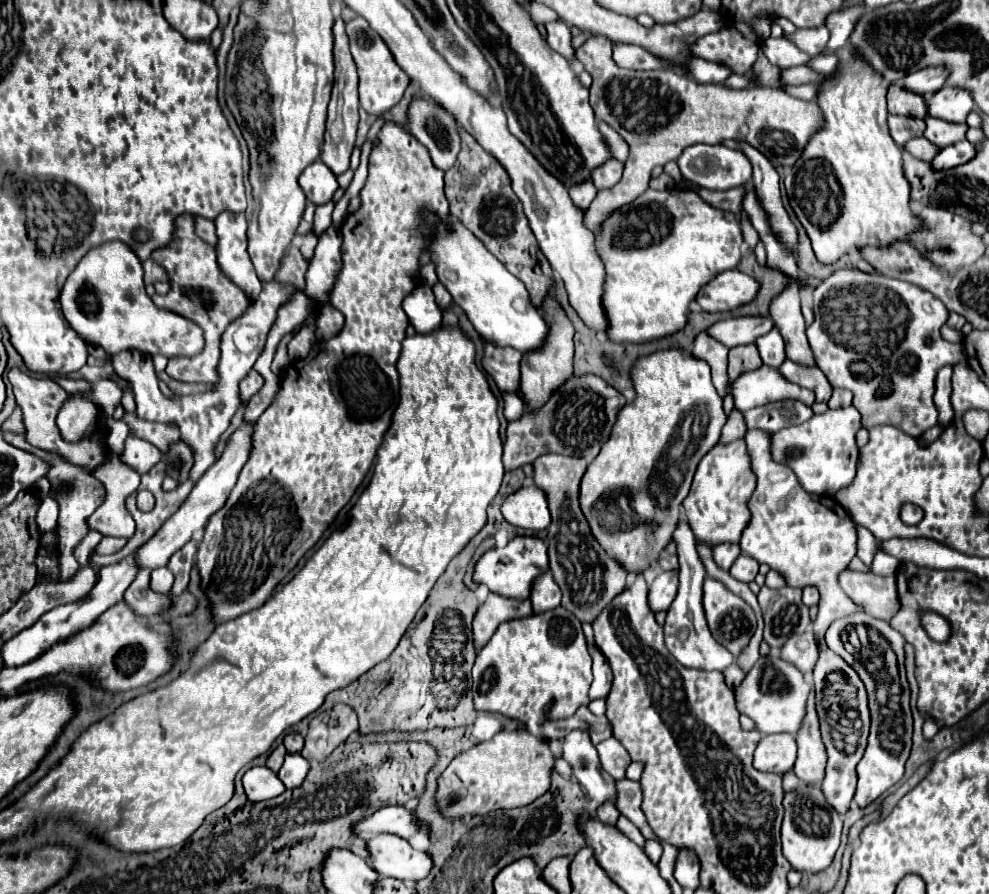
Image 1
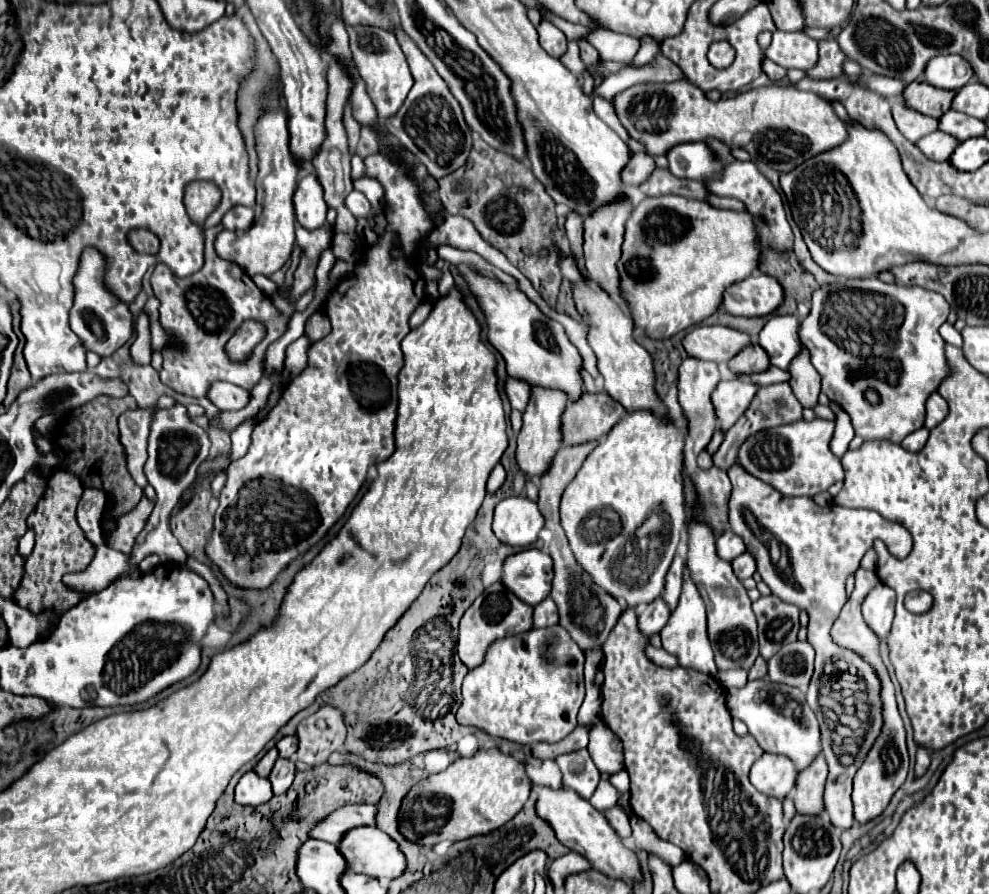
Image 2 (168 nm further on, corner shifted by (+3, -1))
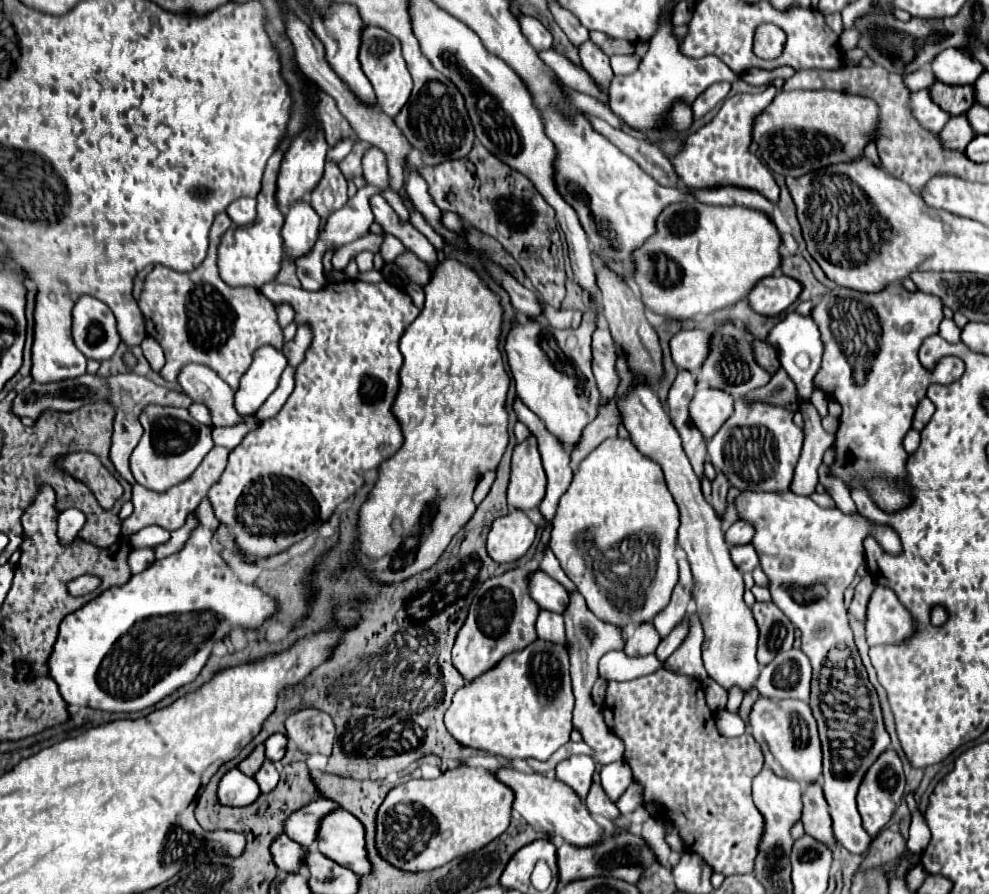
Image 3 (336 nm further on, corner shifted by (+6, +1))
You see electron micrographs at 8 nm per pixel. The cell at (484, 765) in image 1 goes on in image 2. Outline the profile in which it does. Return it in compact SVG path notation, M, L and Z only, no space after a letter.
M491 748L487 752L479 750L473 758L457 758L447 770L417 782L407 792L407 796L401 802L401 810L397 814L399 832L405 836L405 840L415 844L419 842L425 848L431 848L443 840L459 842L479 834L489 834L499 826L503 826L505 822L509 822L523 808L529 794L531 794L531 780L527 778L519 758L511 754L503 754L497 748Z

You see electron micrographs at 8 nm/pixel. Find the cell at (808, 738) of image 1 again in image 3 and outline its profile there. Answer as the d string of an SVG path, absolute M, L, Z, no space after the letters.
M812 782L810 786L804 788L802 804L804 804L802 808L804 830L832 848L832 820L828 814L828 804L822 786L818 782Z

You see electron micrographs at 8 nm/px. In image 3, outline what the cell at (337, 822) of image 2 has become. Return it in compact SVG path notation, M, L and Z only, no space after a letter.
M322 798L318 802L310 802L286 820L284 834L288 834L294 842L298 842L306 850L306 848L314 846L314 842L318 838L318 822L322 822L322 818L326 814L330 814L338 808L340 808L338 802L330 802L326 798Z

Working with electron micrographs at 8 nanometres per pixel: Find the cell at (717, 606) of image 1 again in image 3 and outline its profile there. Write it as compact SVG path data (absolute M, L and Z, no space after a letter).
M620 346L616 348L618 348L616 374L620 378L620 384L614 400L622 414L624 426L630 432L630 438L636 444L636 448L662 466L668 490L672 492L680 510L678 544L686 552L692 568L692 576L694 576L692 598L696 602L696 614L706 634L702 642L702 658L704 658L706 672L726 690L734 684L740 686L742 690L748 690L756 684L756 678L760 674L760 668L756 662L758 626L752 618L750 608L744 604L742 572L736 570L730 560L728 546L724 542L722 520L714 512L712 504L704 498L700 490L700 480L694 474L682 450L678 430L674 430L668 410L658 400L654 384L634 374L634 370L630 370L628 366L628 358L624 358L626 352Z

